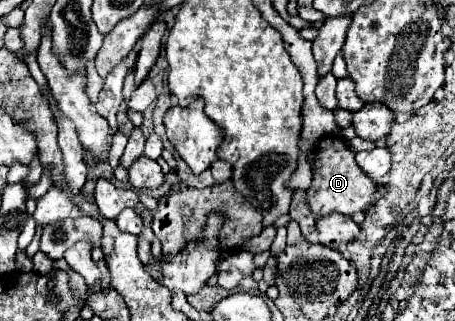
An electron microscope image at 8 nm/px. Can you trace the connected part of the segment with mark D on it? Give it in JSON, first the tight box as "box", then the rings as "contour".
{"box":[307,134,381,218],"contour":[[[329,134],[317,142],[317,146],[315,146],[315,176],[313,176],[311,188],[307,190],[309,208],[317,218],[325,216],[325,214],[333,214],[333,212],[347,214],[347,216],[353,216],[357,212],[365,212],[381,196],[379,188],[381,186],[375,184],[359,168],[359,164],[355,162],[355,152],[347,146],[345,140]]]}

